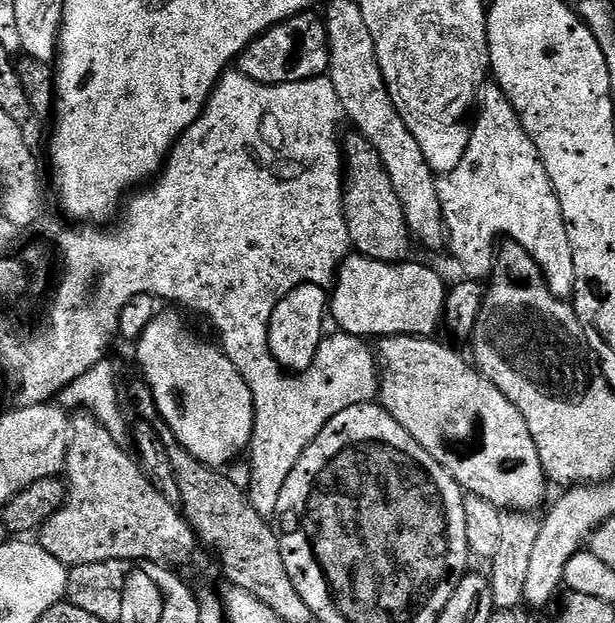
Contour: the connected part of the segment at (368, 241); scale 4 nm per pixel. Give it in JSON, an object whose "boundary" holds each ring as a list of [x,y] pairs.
{"boundary":[[[352,134],[352,139],[345,143],[345,170],[343,173],[343,216],[347,222],[347,238],[350,246],[358,254],[385,261],[401,263],[408,258],[413,244],[413,236],[407,229],[405,213],[401,201],[397,201],[397,192],[393,189],[393,181],[389,181],[389,173],[385,173],[385,165],[381,165],[381,157],[369,145],[362,135]]]}

